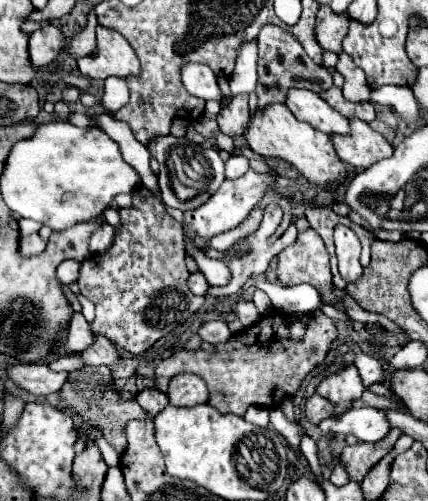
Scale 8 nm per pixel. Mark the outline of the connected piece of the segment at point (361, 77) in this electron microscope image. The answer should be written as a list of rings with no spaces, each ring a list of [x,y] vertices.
[[[341,52],[339,54],[339,62],[337,62],[337,72],[345,78],[345,84],[343,84],[343,96],[353,100],[353,102],[363,102],[363,100],[369,100],[369,86],[365,84],[365,72],[355,66],[355,62],[351,60],[349,54]]]

